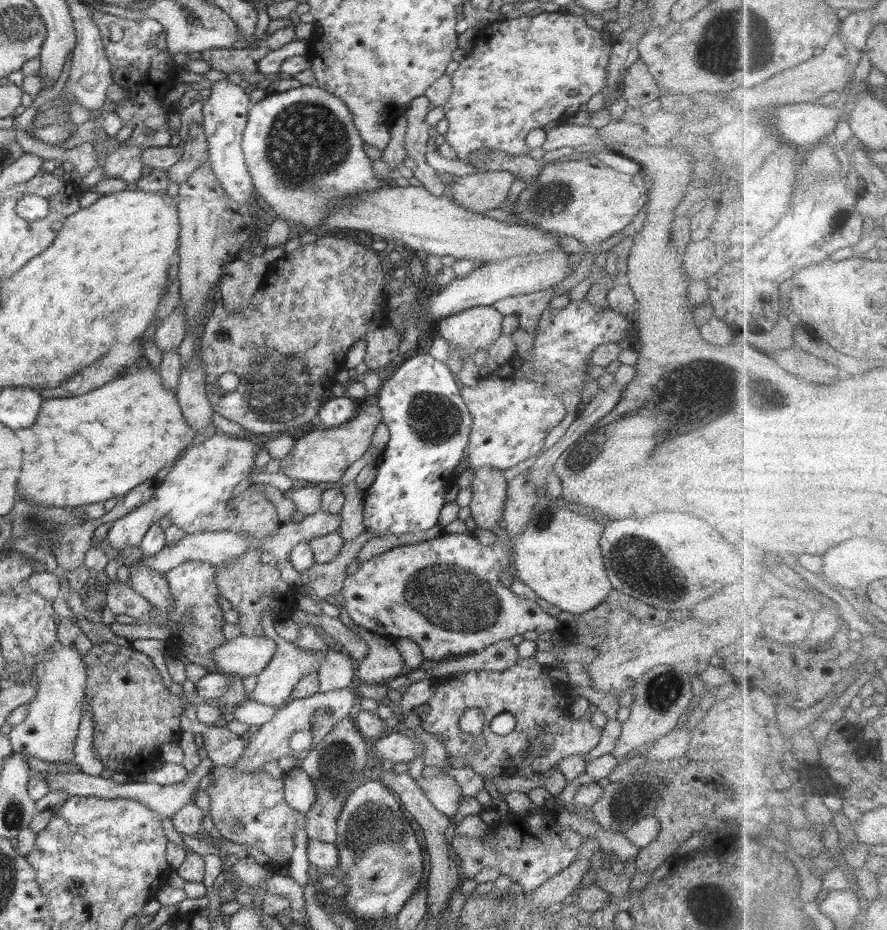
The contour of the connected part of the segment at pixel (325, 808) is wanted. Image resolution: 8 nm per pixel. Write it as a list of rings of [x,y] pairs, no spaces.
[[[352,717],[343,718],[334,728],[303,758],[301,769],[312,779],[316,788],[316,804],[306,813],[306,834],[308,840],[335,843],[338,814],[342,811],[348,796],[365,782],[364,770],[368,766],[368,739],[357,729]]]

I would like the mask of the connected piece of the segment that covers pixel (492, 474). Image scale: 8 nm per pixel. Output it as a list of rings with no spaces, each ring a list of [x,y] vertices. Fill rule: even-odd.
[[[484,467],[476,469],[473,472],[471,485],[472,500],[470,501],[471,516],[475,518],[477,528],[491,530],[503,527],[503,512],[505,505],[505,496],[507,491],[507,480],[504,479],[504,471],[493,469],[492,467]]]

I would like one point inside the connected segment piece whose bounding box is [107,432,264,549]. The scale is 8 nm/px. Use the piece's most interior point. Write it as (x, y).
(195, 494)

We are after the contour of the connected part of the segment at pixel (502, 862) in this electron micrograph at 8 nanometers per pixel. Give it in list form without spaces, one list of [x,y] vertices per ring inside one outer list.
[[[541,809],[524,813],[508,812],[506,818],[488,826],[483,838],[456,836],[449,843],[452,854],[460,860],[459,871],[464,879],[474,879],[482,869],[494,868],[511,881],[522,885],[524,894],[540,888],[549,878],[576,862],[586,836],[558,823],[554,810]]]

